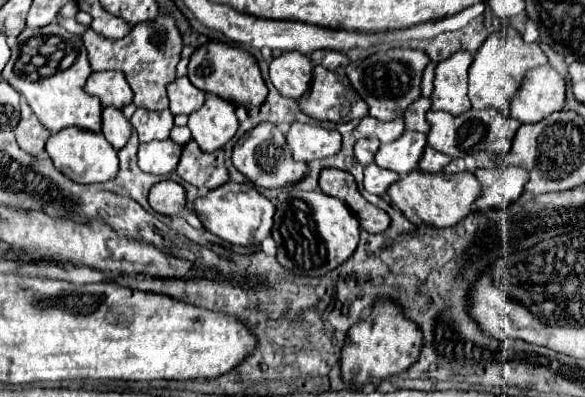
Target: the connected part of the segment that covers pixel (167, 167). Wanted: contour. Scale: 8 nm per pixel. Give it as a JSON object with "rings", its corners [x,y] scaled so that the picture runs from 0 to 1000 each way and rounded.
{"rings":[[[292,350],[279,355],[258,355],[238,365],[238,421],[248,436],[262,441],[285,441],[299,431],[306,395],[309,395],[309,365],[303,365]]]}

